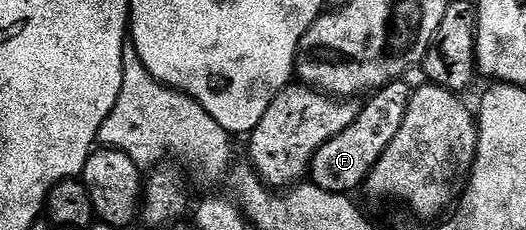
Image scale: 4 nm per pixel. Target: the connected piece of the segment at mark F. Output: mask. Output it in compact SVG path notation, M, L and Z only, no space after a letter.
M405 81L389 83L381 90L372 92L367 99L369 104L366 102L362 106L361 112L357 114L357 120L347 129L343 129L343 133L339 133L339 137L331 137L331 141L327 141L327 145L323 145L315 153L308 173L311 182L319 189L327 189L331 193L339 193L340 195L353 193L356 187L360 188L373 171L379 157L383 157L387 145L391 145L391 141L395 141L395 133L399 133L399 125L403 125L403 117L407 113L410 94L411 87L408 87Z

